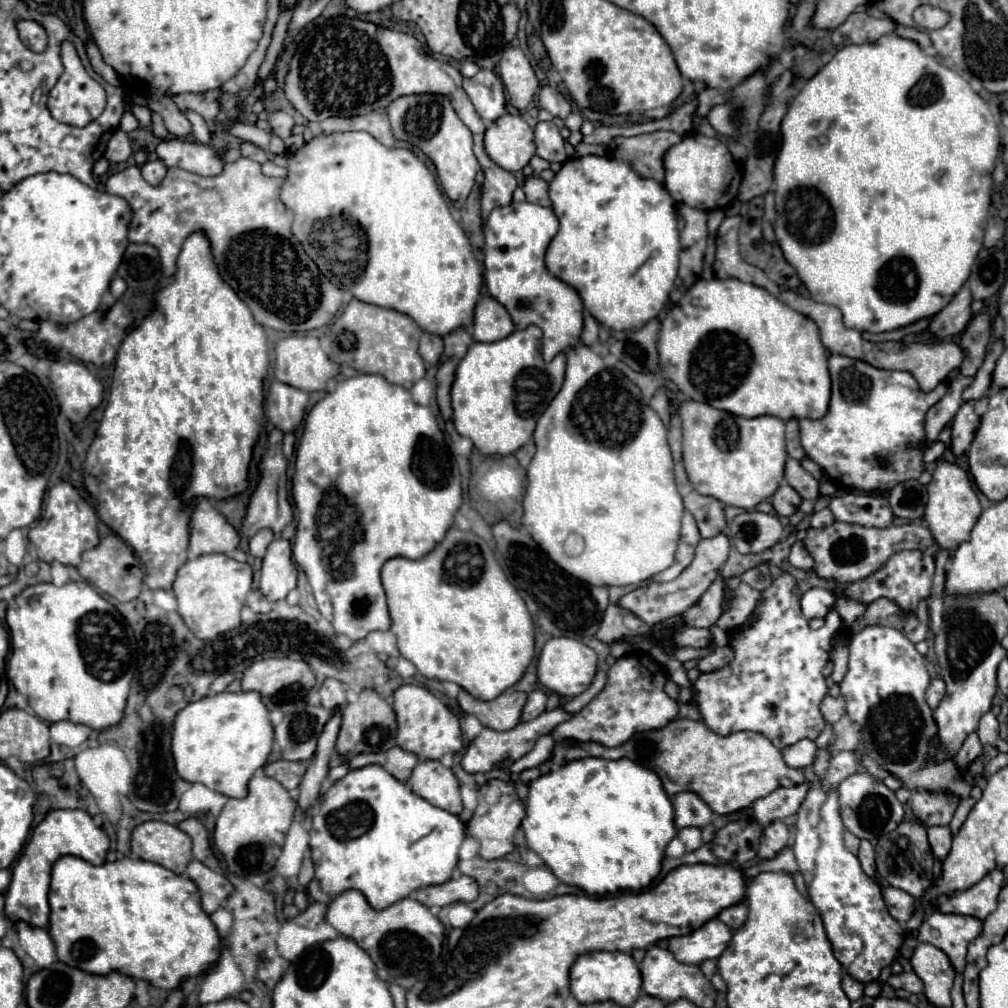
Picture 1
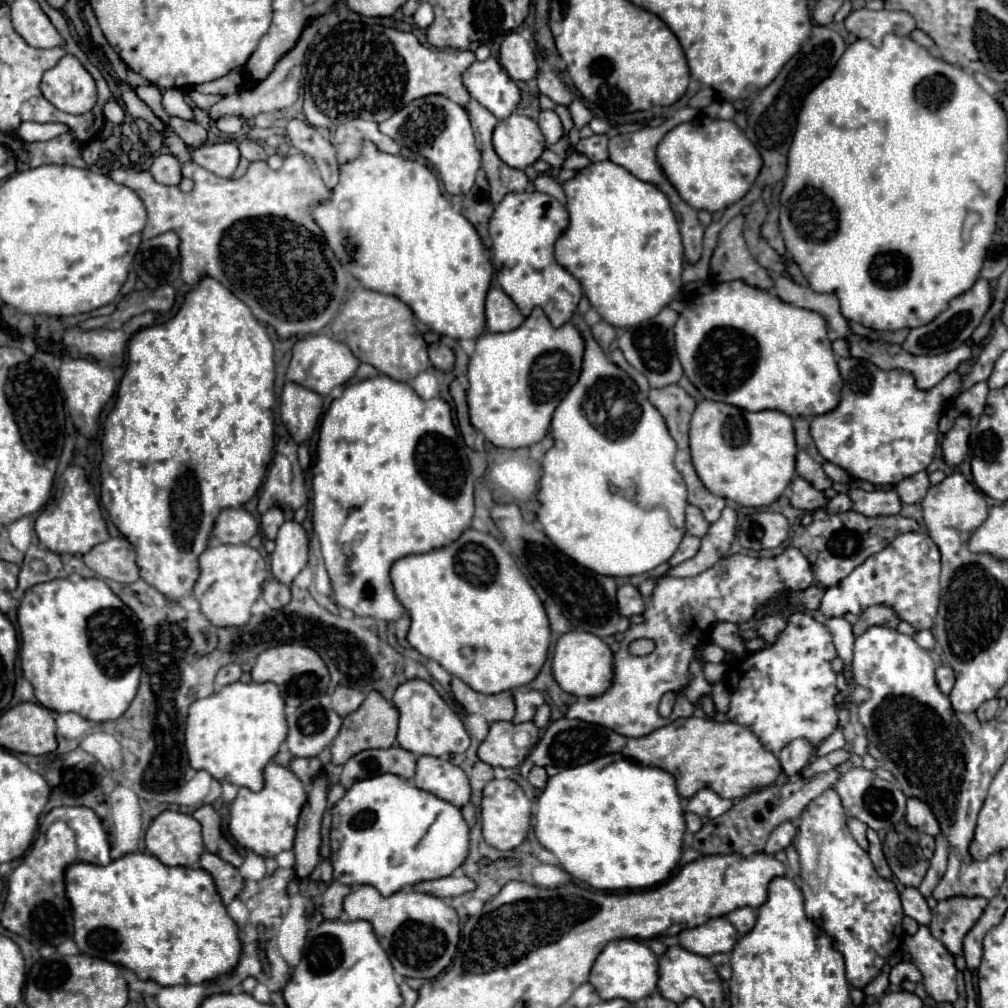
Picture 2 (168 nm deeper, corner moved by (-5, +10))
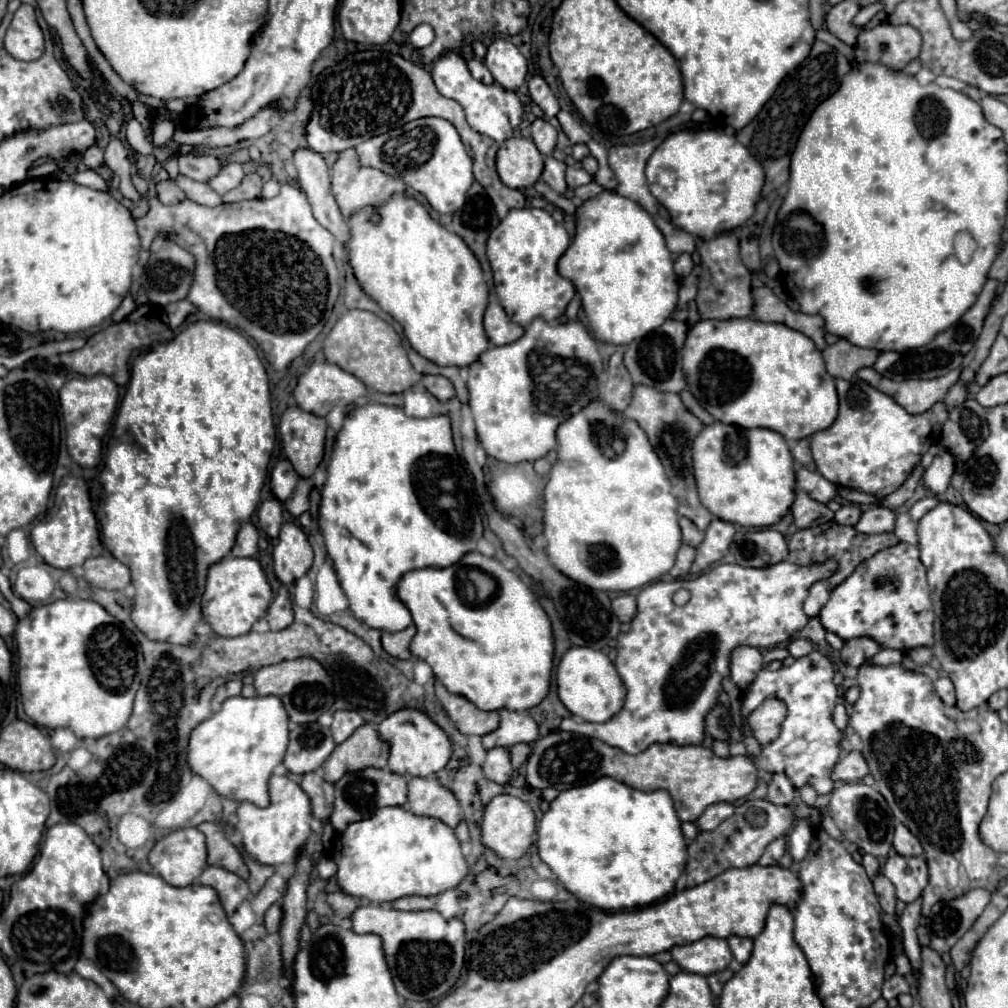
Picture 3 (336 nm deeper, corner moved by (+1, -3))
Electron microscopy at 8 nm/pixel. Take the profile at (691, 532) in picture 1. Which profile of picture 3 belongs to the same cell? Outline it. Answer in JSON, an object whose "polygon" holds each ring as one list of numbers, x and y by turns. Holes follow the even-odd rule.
{"polygon":[[679,517,679,525,681,525,681,531,683,531,683,543,685,545,697,547,703,541,705,533,693,521,689,521,687,517]]}

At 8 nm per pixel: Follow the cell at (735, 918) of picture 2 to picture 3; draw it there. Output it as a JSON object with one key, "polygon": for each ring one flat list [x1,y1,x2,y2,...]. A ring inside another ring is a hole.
{"polygon":[[729,937,727,939,729,947,731,947,731,953,733,957,737,959,737,963,745,963,753,951,753,939,747,939,747,937]]}

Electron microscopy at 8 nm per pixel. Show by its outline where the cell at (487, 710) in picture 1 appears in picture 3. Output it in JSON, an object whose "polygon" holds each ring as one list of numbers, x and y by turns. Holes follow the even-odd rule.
{"polygon":[[435,681,435,697,461,733,487,735,489,731,497,729,499,711,481,711,463,695,449,693,439,681]]}

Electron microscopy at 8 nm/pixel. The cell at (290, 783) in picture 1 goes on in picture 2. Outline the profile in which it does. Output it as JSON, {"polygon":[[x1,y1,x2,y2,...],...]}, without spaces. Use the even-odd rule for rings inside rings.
{"polygon":[[293,758,289,762,289,768,303,784,309,784,311,778,321,770,321,766,323,762,319,758]]}

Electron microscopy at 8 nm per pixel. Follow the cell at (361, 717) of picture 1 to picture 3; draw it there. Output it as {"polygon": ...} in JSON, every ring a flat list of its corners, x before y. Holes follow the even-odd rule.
{"polygon":[[371,725,359,727,347,741,335,747,333,755,323,763,323,779,337,783,345,773,361,771,365,767,387,767,389,745,379,739]]}

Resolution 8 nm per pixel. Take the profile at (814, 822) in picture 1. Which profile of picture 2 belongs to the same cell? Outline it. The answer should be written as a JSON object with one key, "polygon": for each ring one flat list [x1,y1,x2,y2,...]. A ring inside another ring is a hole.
{"polygon":[[833,788,815,798,801,814,795,848,801,860,801,880,813,888,805,894,805,910,835,940,845,958,851,986,865,988,885,966,891,952,903,940,901,922,905,918,899,892,891,880,881,878,869,854,853,840,839,794]]}

